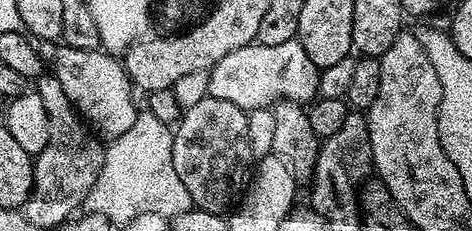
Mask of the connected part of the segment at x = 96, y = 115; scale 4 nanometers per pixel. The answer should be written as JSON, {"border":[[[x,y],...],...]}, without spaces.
{"border":[[[31,34],[28,39],[32,49],[40,53],[43,66],[63,86],[65,96],[97,138],[104,141],[115,139],[135,124],[138,108],[132,101],[134,89],[125,66],[115,56],[100,49],[76,49],[57,40],[46,40]]]}

